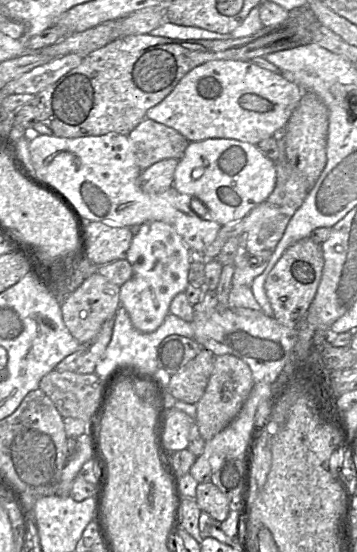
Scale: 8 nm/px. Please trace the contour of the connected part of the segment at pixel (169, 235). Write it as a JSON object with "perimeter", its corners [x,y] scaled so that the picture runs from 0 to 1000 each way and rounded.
{"perimeter":[[[426,400],[389,411],[356,455],[353,471],[370,484],[370,500],[336,520],[339,554],[353,560],[387,600],[423,603],[473,569],[485,540],[527,520],[538,457],[485,409],[454,400]]]}

